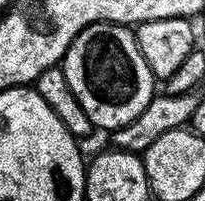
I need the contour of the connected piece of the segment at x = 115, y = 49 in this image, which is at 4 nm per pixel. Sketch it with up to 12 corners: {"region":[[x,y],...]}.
{"region":[[126,25],[67,48],[69,91],[96,130],[133,123],[157,79]]}

